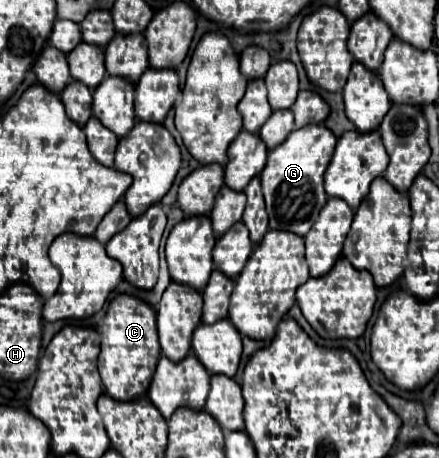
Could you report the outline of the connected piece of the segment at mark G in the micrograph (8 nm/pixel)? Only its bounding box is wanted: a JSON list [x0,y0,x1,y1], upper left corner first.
[261,125,335,237]

